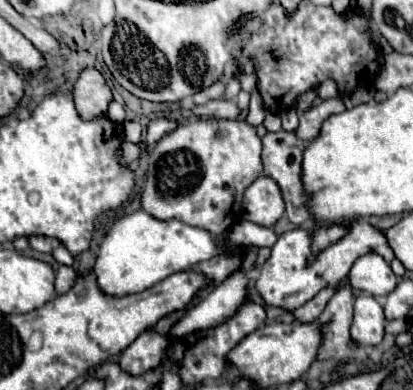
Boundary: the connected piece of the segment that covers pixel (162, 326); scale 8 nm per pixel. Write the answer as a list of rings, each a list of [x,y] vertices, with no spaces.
[[[173,312],[173,314],[165,316],[165,318],[161,318],[153,330],[155,330],[155,332],[159,332],[159,334],[167,334],[167,332],[169,332],[169,328],[171,328],[171,324],[173,324],[181,314],[183,314],[183,312]]]

